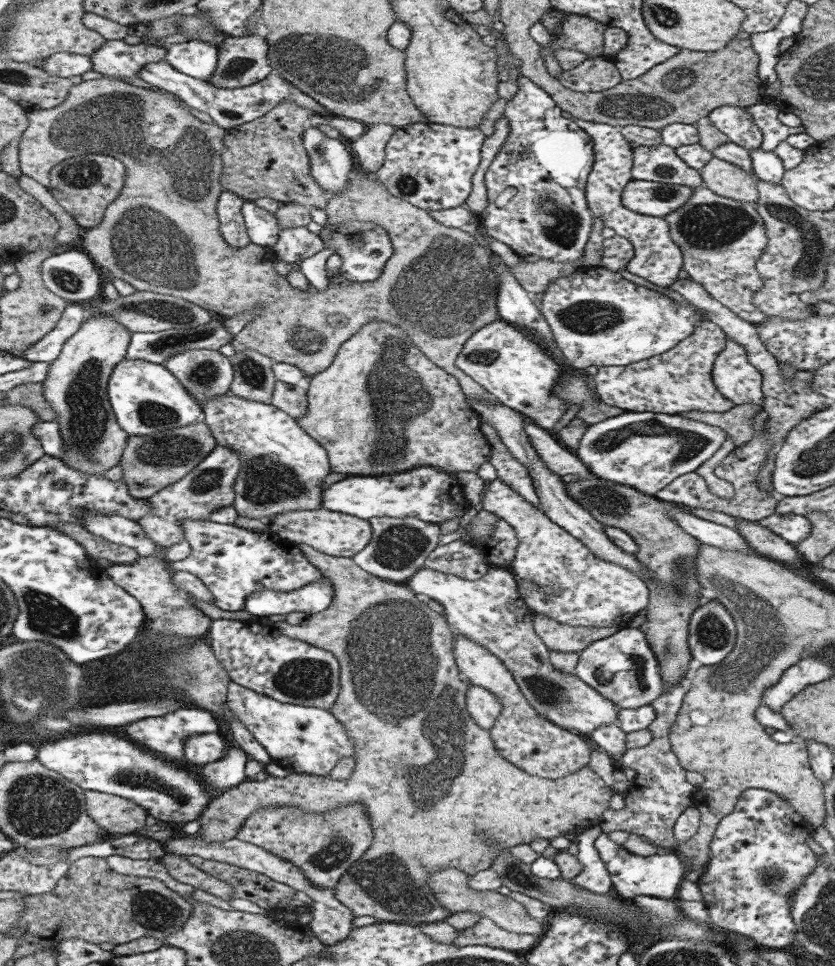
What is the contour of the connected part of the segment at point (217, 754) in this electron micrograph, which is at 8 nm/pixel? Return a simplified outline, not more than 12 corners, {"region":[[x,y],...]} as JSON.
{"region":[[221,732],[185,740],[187,762],[199,769],[224,758]]}

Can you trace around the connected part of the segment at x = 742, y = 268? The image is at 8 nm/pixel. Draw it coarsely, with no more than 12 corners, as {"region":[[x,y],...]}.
{"region":[[695,187],[663,217],[683,268],[749,323],[768,242],[756,203]]}

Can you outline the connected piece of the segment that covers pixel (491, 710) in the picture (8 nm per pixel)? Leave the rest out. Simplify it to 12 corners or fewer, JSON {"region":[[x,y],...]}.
{"region":[[469,685],[465,707],[490,730],[502,712],[494,694]]}

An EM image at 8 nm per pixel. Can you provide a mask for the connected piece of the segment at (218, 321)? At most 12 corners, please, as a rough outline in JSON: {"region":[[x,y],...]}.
{"region":[[223,318],[198,328],[135,332],[126,360],[166,364],[234,339]]}

